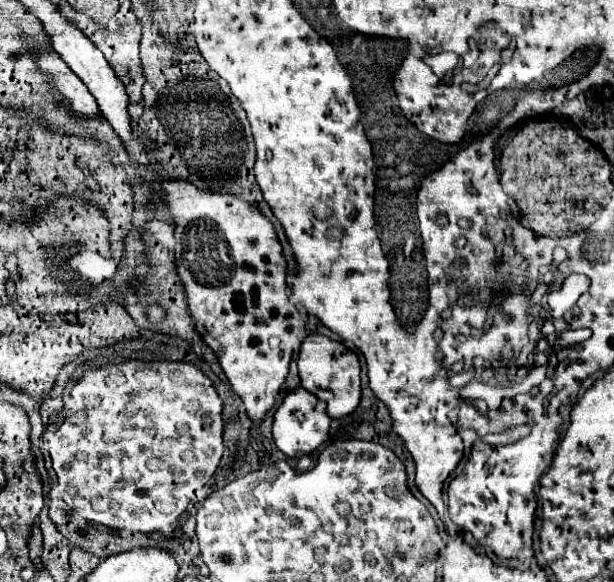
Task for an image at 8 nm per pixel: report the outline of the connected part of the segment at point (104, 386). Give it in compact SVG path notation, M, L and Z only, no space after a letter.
M129 361L129 363L121 363L121 365L111 365L111 367L101 367L95 369L87 375L83 375L79 381L71 381L65 391L63 391L63 403L65 407L58 409L58 406L49 406L47 401L45 412L51 415L54 411L60 411L57 423L51 423L43 437L41 437L41 451L45 461L45 468L51 477L51 505L53 507L63 507L69 511L79 513L83 519L91 521L91 523L101 523L105 527L111 529L125 529L125 531L141 531L141 533L153 533L157 531L157 527L163 527L169 521L169 513L173 515L173 509L177 505L189 505L213 479L217 465L221 461L223 455L223 419L221 419L221 409L223 409L223 401L219 399L217 391L213 389L211 381L193 365L189 363L137 363L137 361Z

